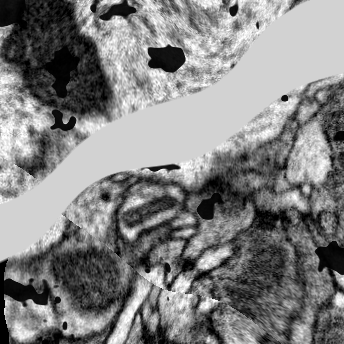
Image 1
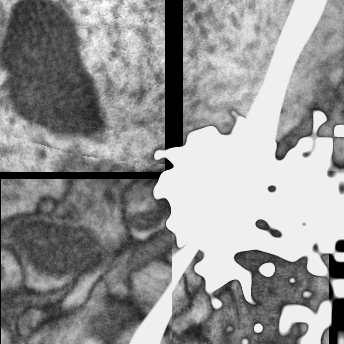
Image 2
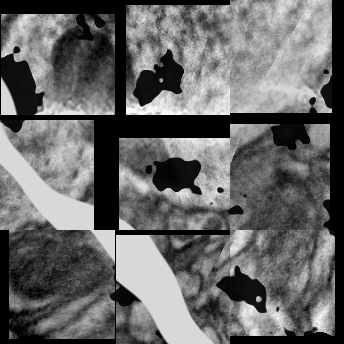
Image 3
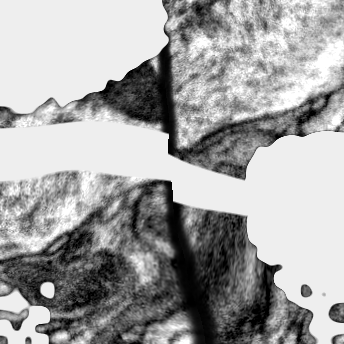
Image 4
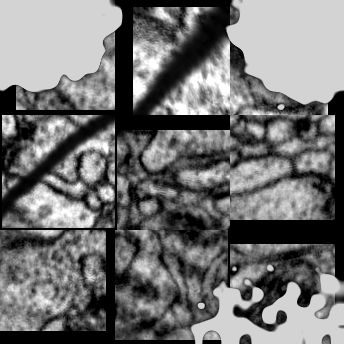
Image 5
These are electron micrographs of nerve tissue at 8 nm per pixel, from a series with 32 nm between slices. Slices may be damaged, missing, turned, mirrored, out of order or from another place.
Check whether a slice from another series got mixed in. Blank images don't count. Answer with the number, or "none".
5

